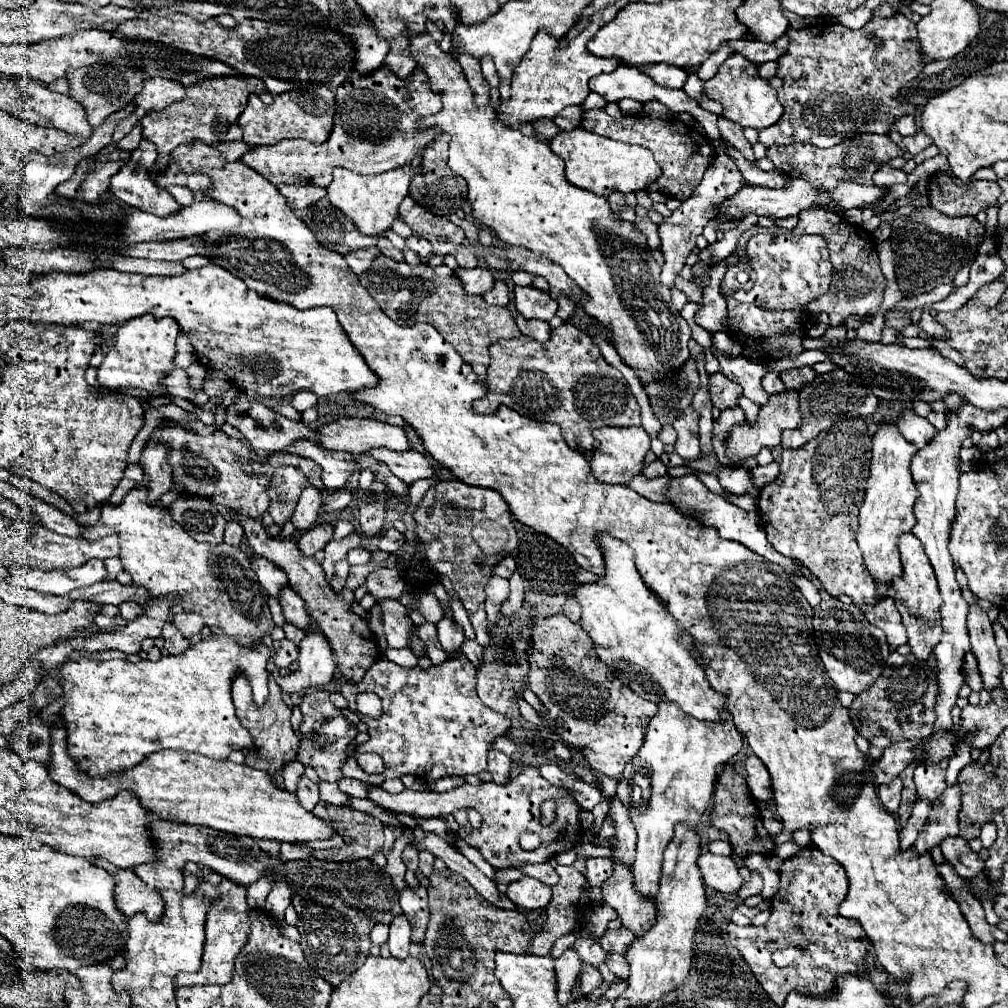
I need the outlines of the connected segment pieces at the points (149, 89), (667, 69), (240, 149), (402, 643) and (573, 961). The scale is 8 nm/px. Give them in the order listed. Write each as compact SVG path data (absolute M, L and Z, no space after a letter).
M145 78L143 80L143 90L137 94L137 116L145 116L151 110L163 110L171 102L183 100L185 98L185 86L177 80L171 78Z
M649 64L649 66L637 66L641 72L649 74L651 80L659 86L665 88L683 88L685 80L687 80L687 72L677 68L677 66L669 66L669 64Z
M237 140L237 142L223 142L223 144L215 144L213 148L217 148L227 160L239 160L251 146L249 144L245 144L245 142L241 142L241 140Z
M379 598L377 604L381 606L381 620L387 644L391 648L405 648L411 638L411 632L415 630L413 622L407 616L407 608L397 600L389 598Z
M565 950L557 960L555 960L555 972L557 972L557 984L559 984L559 1002L565 1006L569 996L571 996L571 986L575 984L575 978L579 974L579 968L581 968L581 958L571 952L571 950Z

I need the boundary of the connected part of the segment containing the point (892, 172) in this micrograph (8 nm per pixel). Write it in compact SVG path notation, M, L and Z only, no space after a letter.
M885 164L873 174L873 182L877 186L885 186L885 188L889 188L891 184L905 184L907 182L907 172L891 168L889 164Z

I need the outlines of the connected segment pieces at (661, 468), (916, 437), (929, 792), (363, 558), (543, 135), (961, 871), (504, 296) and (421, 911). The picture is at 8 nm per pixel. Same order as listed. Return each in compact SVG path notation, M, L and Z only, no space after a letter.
M657 458L655 462L651 462L649 466L643 468L643 474L645 474L647 478L659 478L659 476L665 476L665 474L667 474L667 466Z
M905 410L901 412L897 418L895 418L895 424L897 428L901 430L901 434L913 442L917 448L925 448L929 444L929 440L933 438L933 432L935 428L929 424L927 418L923 416L917 416L915 412L911 410Z
M943 762L941 766L917 766L915 768L915 788L917 788L917 800L927 800L927 802L935 802L943 790L945 790L945 768L947 762Z
M359 546L359 548L353 548L353 550L349 550L349 554L347 554L347 560L349 560L349 564L351 564L351 566L355 566L355 564L367 564L367 562L371 560L371 552L369 552L367 548Z
M543 118L543 120L535 120L535 122L533 122L533 128L535 128L537 138L543 140L543 142L551 142L553 136L557 136L557 132L559 132L557 124L555 124L553 120L547 120L547 118Z
M959 836L945 838L945 842L941 842L941 852L961 878L973 878L985 870L985 862Z
M497 280L495 286L489 292L483 294L483 298L485 298L485 302L495 304L495 306L507 306L507 302L509 302L509 288L507 288L507 284L503 280Z
M417 886L417 888L405 888L401 892L401 908L403 914L409 918L413 932L411 940L421 944L421 938L425 936L427 922L429 922L429 908L427 908L427 888Z

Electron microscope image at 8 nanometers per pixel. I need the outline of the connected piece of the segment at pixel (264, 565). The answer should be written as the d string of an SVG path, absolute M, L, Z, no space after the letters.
M253 558L251 560L251 568L255 570L257 578L259 578L259 584L271 594L271 596L279 596L281 588L287 586L287 578L285 578L285 572L279 570L279 566L275 566L273 562L269 562L267 558Z

